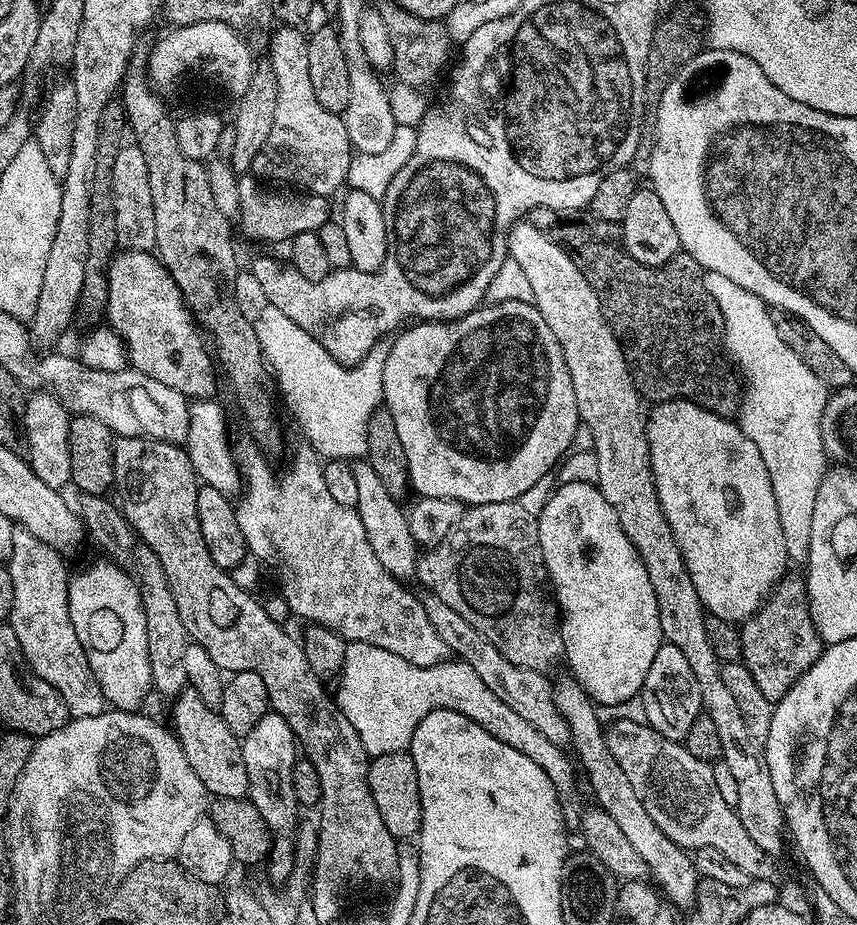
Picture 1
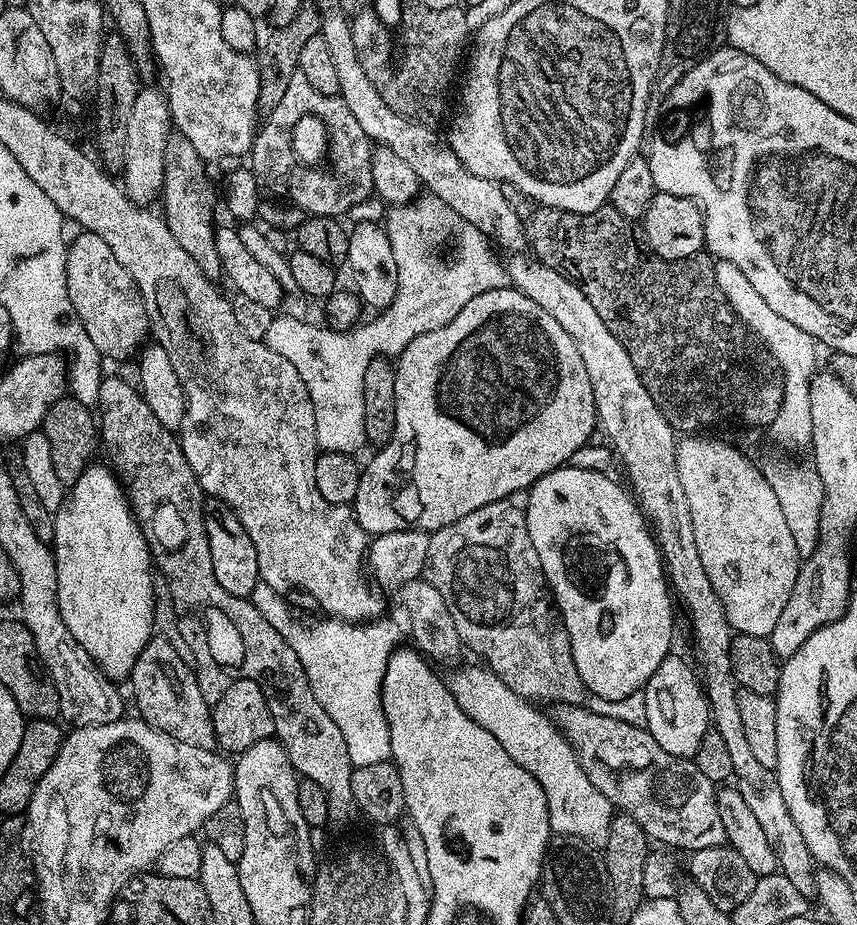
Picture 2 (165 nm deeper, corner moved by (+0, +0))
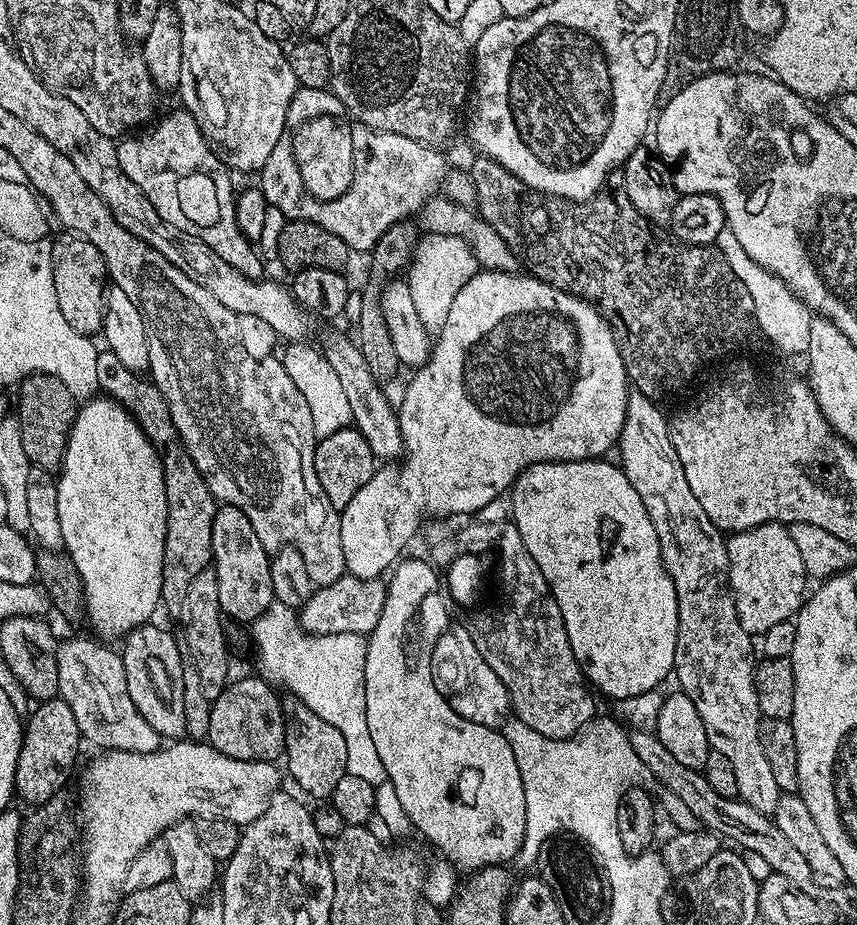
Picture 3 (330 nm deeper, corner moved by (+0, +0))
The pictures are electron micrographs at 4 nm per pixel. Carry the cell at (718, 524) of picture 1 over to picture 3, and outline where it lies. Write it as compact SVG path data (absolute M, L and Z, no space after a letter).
M779 522L763 524L745 532L734 532L727 537L728 546L728 586L736 598L738 620L742 628L753 634L762 634L770 630L770 626L778 626L778 622L792 620L799 612L806 599L804 587L810 584L807 570L802 566L802 557L791 531Z

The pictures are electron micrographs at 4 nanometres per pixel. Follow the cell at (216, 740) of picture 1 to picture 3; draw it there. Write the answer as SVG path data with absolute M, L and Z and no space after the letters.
M156 622L146 623L124 637L122 655L126 666L126 686L130 698L134 698L134 706L138 706L138 714L154 726L161 738L183 737L186 732L183 670L173 633L159 628Z

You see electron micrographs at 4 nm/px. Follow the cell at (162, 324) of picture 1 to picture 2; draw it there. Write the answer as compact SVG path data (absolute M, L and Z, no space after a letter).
M83 230L77 233L73 240L71 237L66 254L66 286L72 308L82 322L86 334L90 334L90 342L98 346L101 357L108 359L109 356L112 360L128 360L133 355L133 359L145 347L150 336L148 315L144 309L138 286L130 278L128 269L122 266L122 262L118 262L118 258L114 258L114 250L110 250L110 246L106 246L106 242L98 238L98 234Z

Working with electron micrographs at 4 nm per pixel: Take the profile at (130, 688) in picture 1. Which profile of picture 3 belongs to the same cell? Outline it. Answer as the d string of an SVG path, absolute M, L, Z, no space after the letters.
M93 398L79 405L76 420L68 435L68 445L64 451L62 471L56 481L58 490L58 523L62 526L64 539L63 551L71 556L74 566L78 566L78 574L82 574L84 583L84 612L92 623L97 637L104 642L120 642L129 636L136 628L140 628L153 619L156 607L162 604L162 566L164 565L164 543L166 542L166 518L168 517L168 503L166 502L166 482L160 461L160 453L153 444L142 434L138 422L116 400L107 398Z

